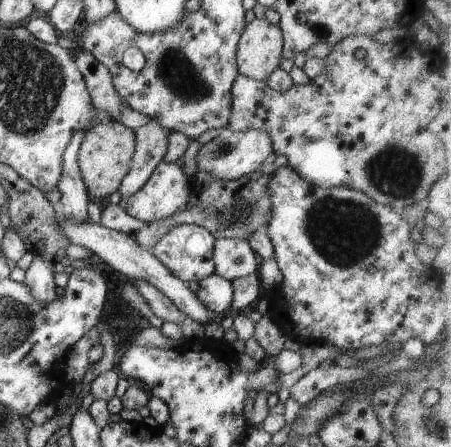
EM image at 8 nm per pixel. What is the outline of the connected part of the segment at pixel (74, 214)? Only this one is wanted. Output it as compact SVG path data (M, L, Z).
M86 131L75 132L63 154L62 178L57 188L61 192L61 199L57 209L68 221L77 223L92 222L88 217L86 205L92 199L84 184L78 164L79 148Z

